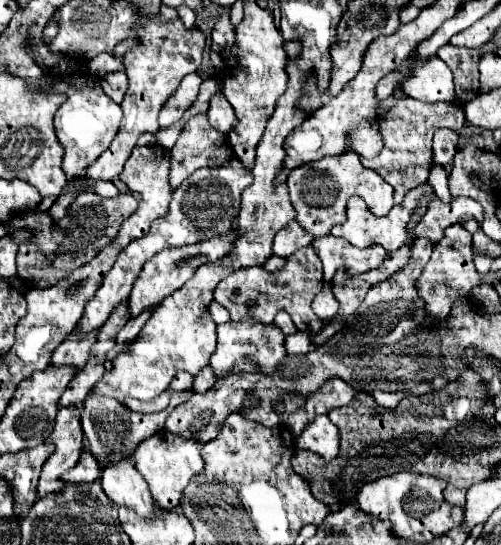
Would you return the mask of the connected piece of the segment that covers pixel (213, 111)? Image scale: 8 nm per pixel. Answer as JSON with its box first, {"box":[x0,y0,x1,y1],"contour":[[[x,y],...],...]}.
{"box":[208,92,234,134],"contour":[[[218,92],[218,94],[212,96],[210,108],[208,108],[208,120],[210,120],[210,124],[212,124],[216,130],[220,130],[220,132],[224,132],[224,134],[226,134],[228,130],[232,130],[232,126],[234,126],[234,110],[232,110],[232,106],[228,104],[228,100],[224,98],[222,92]]]}

